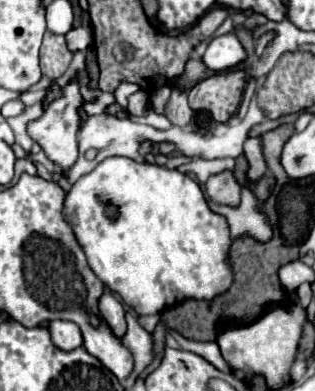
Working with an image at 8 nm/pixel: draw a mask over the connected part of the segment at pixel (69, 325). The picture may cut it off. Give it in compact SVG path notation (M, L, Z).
M53 320L49 322L49 334L51 334L51 340L53 344L59 348L59 350L75 350L83 344L83 336L81 336L81 330L77 328L77 324L73 322L67 322L67 320Z

